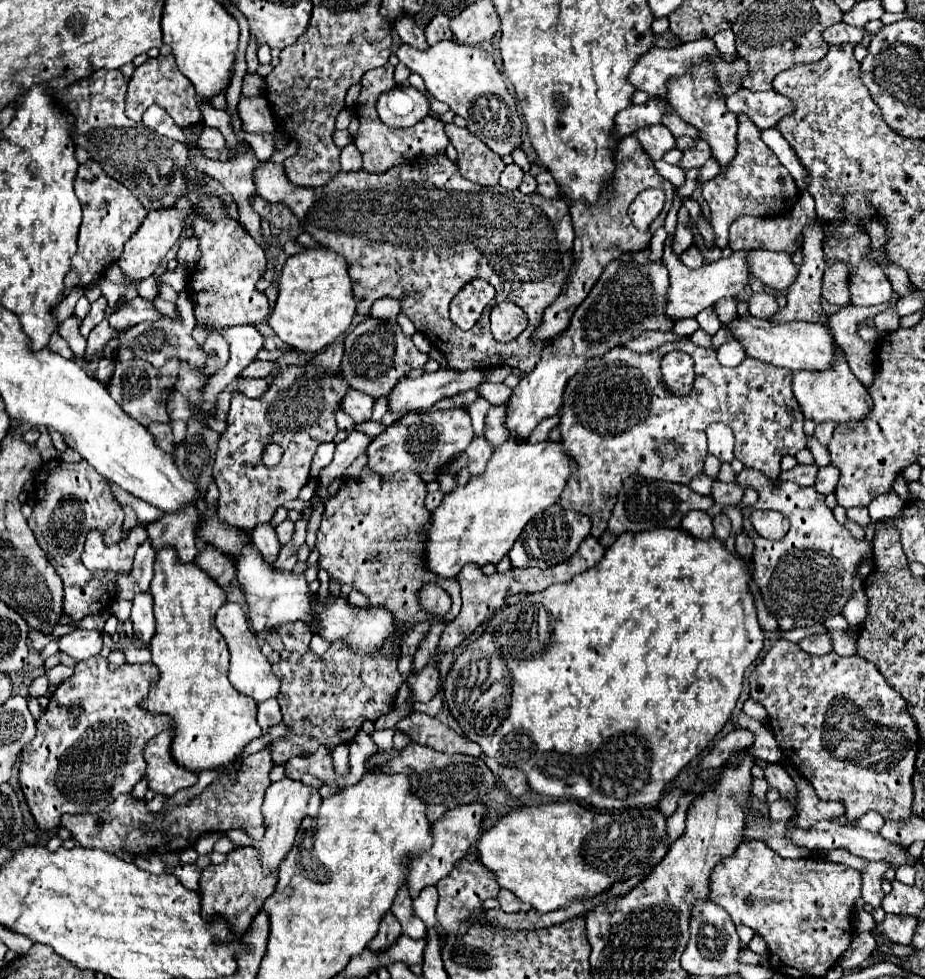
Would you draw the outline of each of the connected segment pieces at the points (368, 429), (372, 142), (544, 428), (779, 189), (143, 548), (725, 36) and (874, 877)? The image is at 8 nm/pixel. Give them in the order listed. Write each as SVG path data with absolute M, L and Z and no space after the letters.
M368 421L359 425L356 424L354 426L354 430L355 429L368 434L371 437L375 437L380 435L386 429L386 427L383 426L380 422Z
M387 63L379 69L367 71L361 81L363 89L357 99L357 111L355 111L355 117L359 119L361 125L359 125L359 131L353 135L353 143L357 145L357 149L363 155L363 169L367 173L385 173L403 163L425 163L435 155L443 155L445 147L449 145L443 123L433 115L427 115L423 121L419 121L417 125L413 125L409 129L391 129L379 119L379 115L375 111L375 99L379 97L379 93L395 89L397 83L393 77L393 69L395 67L391 63Z
M553 415L553 417L547 417L543 423L539 423L535 429L533 429L533 433L525 439L527 443L539 443L539 441L543 441L543 439L547 439L547 435L549 435L549 431L551 431L551 427L555 427L559 423L559 415Z
M739 117L739 133L737 133L737 155L731 163L731 171L723 169L715 179L701 183L703 199L711 207L711 225L715 229L715 245L725 247L729 239L729 225L741 215L757 215L757 217L779 217L787 215L795 201L799 199L799 189L791 177L791 173L779 163L775 153L759 139L761 129L751 125L747 117Z
M145 539L137 547L131 573L117 574L117 595L127 599L127 601L131 601L133 595L139 593L139 591L149 591L149 583L151 583L151 577L153 577L153 557L155 557L155 549L149 543L151 541Z
M731 29L719 31L713 39L715 39L715 43L719 43L719 51L725 57L733 57L735 55L735 33Z
M873 861L865 871L863 871L863 899L869 903L873 909L881 905L883 891L881 891L881 879L883 873L889 869L887 861Z

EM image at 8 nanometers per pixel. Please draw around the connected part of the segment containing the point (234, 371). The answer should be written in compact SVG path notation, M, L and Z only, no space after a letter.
M253 325L223 329L223 337L231 347L231 361L207 383L207 389L203 393L205 409L211 409L217 393L221 393L227 387L227 383L231 383L251 361L255 361L257 353L263 349L265 343L265 337Z

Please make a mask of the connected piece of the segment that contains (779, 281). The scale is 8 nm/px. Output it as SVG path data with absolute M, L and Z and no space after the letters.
M751 251L751 273L775 291L787 291L799 275L791 253L783 251Z

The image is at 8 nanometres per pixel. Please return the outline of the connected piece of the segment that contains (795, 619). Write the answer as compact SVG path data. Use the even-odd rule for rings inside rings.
M745 467L737 481L747 487L755 487L759 499L755 505L745 507L743 527L755 541L753 553L753 581L761 589L765 607L777 619L781 631L795 627L813 627L825 623L829 617L843 611L853 593L853 577L857 563L871 557L873 541L855 539L825 505L825 495L815 487L801 487L791 481L767 479L761 471ZM755 509L773 509L789 519L791 527L781 539L763 539L751 525L751 513Z

